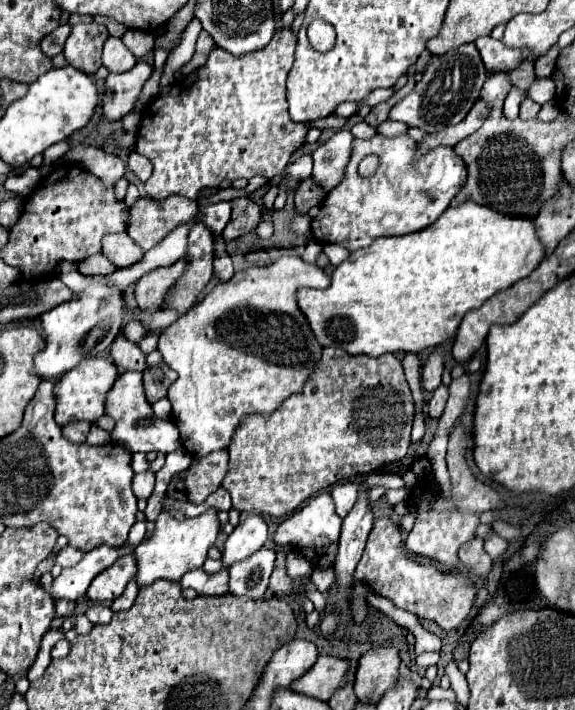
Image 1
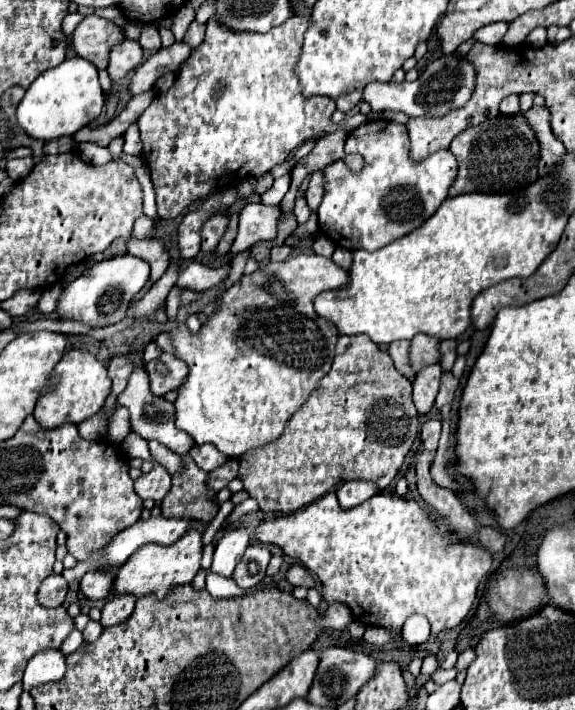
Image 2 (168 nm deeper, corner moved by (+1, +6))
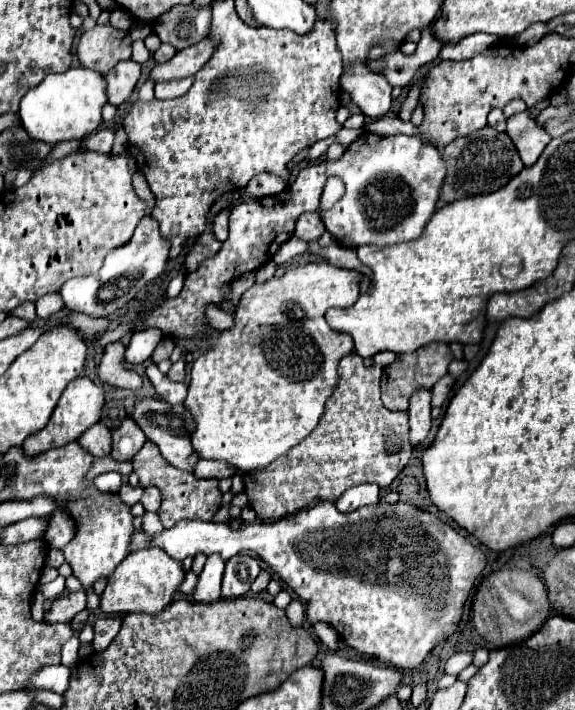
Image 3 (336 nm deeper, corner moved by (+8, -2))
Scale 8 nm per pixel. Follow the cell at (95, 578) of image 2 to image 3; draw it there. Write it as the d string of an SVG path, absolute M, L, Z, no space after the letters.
M77 590L77 592L65 592L61 594L45 614L47 622L69 622L77 612L85 610L87 604L87 592Z

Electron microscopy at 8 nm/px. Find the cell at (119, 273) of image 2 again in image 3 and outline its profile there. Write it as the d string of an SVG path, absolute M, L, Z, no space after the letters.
M143 216L135 228L133 238L125 246L111 250L97 274L67 280L59 294L63 296L63 302L69 310L83 312L91 318L107 318L125 308L147 282L161 276L167 264L167 254L169 246L167 240L159 234L157 220L153 220L151 216Z

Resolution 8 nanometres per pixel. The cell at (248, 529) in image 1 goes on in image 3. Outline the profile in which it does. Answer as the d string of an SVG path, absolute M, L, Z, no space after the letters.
M211 554L205 562L203 572L199 574L199 582L195 588L195 602L215 602L221 598L221 582L223 582L223 566L225 560L219 554Z

